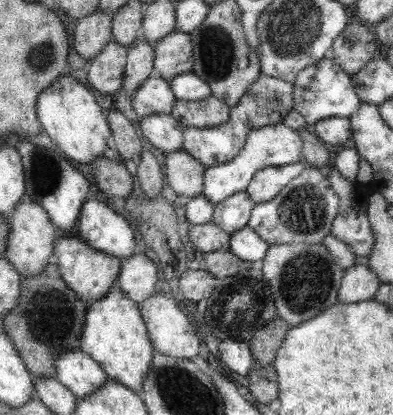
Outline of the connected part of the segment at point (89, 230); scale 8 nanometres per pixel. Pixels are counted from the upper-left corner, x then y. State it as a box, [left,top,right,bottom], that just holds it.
[78,194,134,260]

